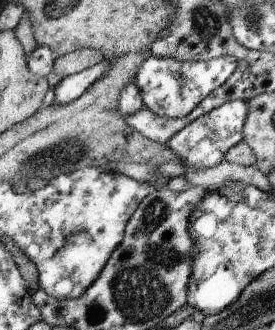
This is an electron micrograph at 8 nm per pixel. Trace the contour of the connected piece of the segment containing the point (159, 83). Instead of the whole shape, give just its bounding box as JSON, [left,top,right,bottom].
[135,55,237,120]

